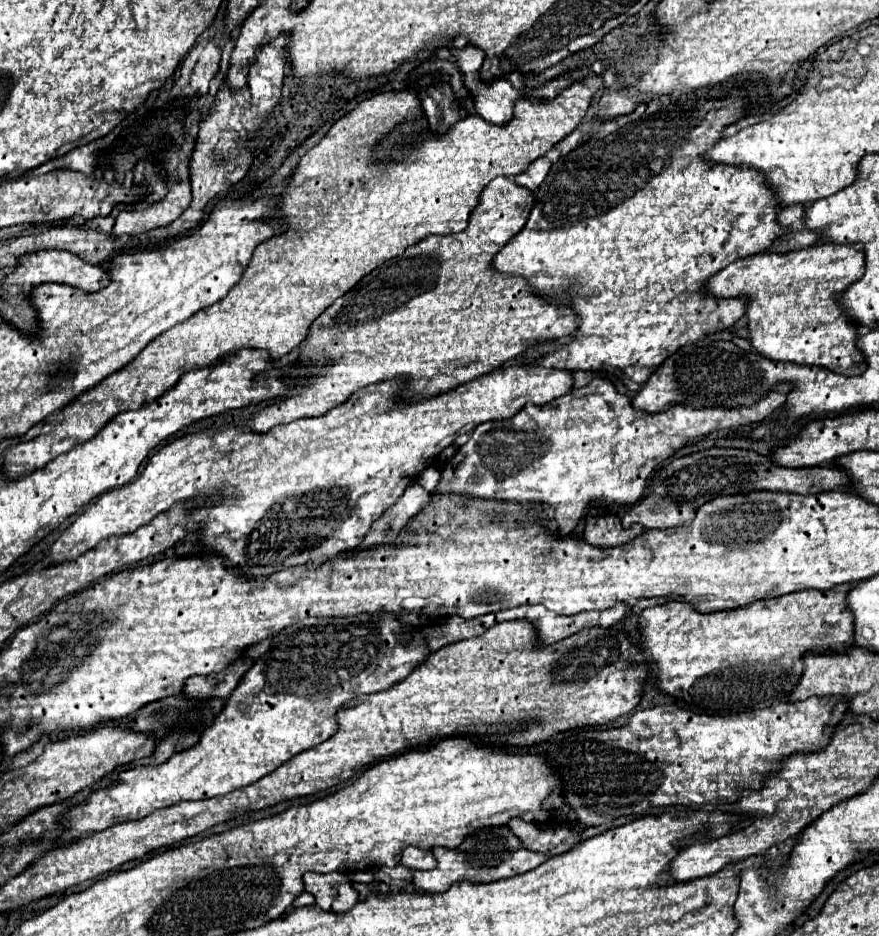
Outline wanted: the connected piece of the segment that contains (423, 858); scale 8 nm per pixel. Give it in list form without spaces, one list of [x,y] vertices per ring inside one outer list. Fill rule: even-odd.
[[[410,847],[410,849],[404,849],[400,865],[410,867],[410,869],[434,869],[436,867],[436,859],[434,859],[434,855],[430,851],[422,851],[422,849]]]

